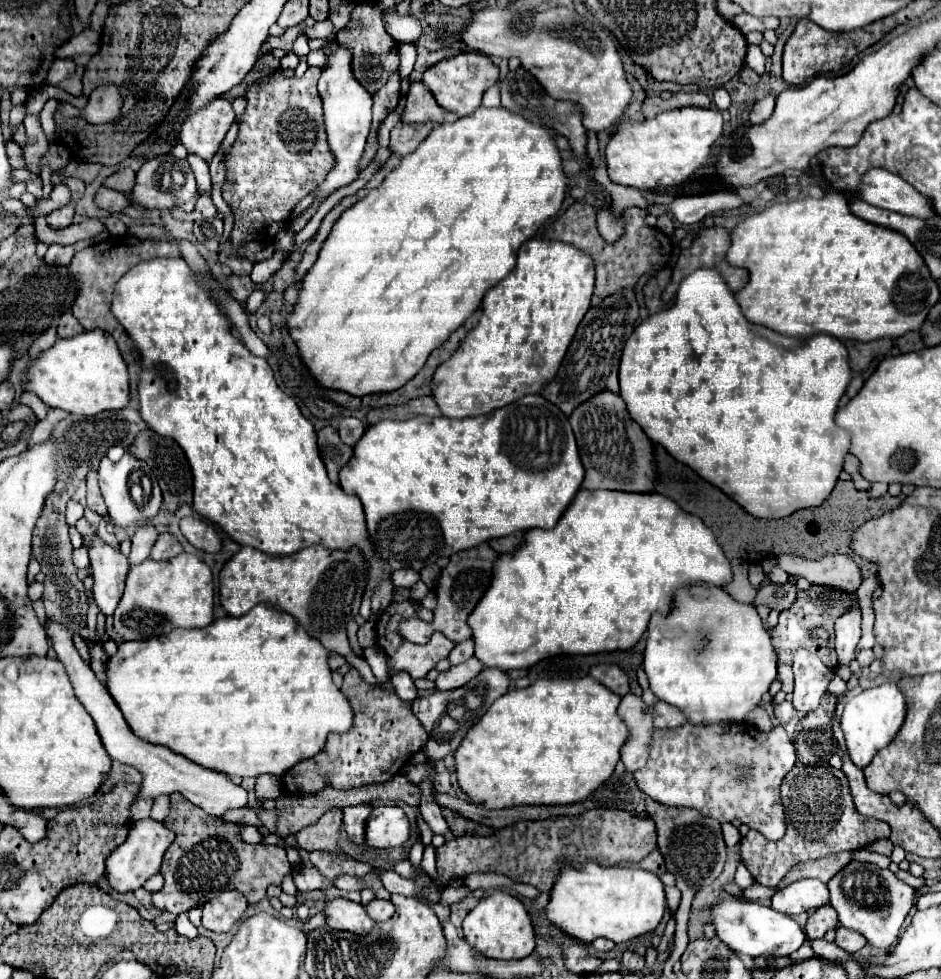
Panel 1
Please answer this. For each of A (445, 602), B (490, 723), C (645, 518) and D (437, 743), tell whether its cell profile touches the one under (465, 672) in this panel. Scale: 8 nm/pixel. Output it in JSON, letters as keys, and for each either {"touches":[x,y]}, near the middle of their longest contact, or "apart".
{"A":"apart","B":"apart","C":{"touches":[479,660]},"D":{"touches":[462,685]}}

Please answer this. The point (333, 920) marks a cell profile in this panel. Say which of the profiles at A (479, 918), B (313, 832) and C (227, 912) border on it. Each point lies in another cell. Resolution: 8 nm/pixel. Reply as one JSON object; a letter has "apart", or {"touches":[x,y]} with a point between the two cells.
{"A":"apart","B":"apart","C":"apart"}

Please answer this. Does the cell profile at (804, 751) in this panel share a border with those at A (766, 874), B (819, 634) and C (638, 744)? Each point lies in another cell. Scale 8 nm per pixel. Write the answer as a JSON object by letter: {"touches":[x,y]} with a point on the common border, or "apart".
{"A":{"touches":[812,764]},"B":"apart","C":"apart"}

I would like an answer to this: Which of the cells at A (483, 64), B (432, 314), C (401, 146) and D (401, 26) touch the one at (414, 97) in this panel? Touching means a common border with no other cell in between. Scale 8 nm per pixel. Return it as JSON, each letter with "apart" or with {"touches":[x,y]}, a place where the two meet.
{"A":{"touches":[437,101]},"B":{"touches":[448,122]},"C":{"touches":[419,123]},"D":"apart"}

